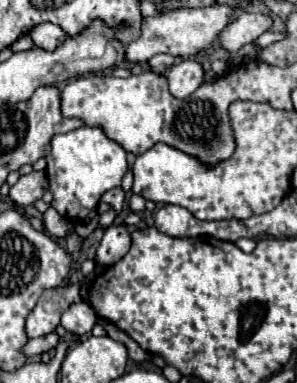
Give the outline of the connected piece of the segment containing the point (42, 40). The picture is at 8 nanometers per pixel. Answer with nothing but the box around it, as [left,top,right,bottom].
[28,23,66,51]

